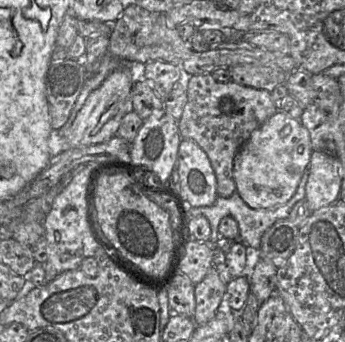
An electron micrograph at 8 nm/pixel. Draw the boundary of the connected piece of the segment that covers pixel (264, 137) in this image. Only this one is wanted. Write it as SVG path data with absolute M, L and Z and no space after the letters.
M278 110L256 128L234 159L237 192L253 209L286 204L295 194L313 152L310 133L298 119Z

